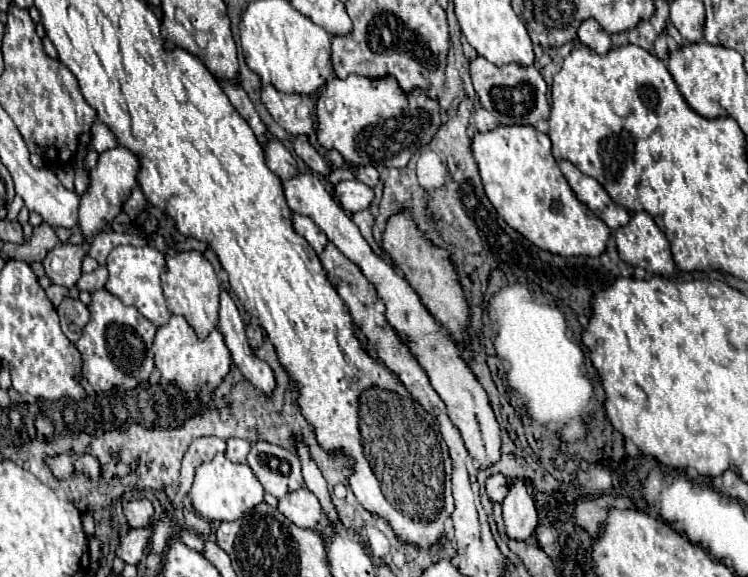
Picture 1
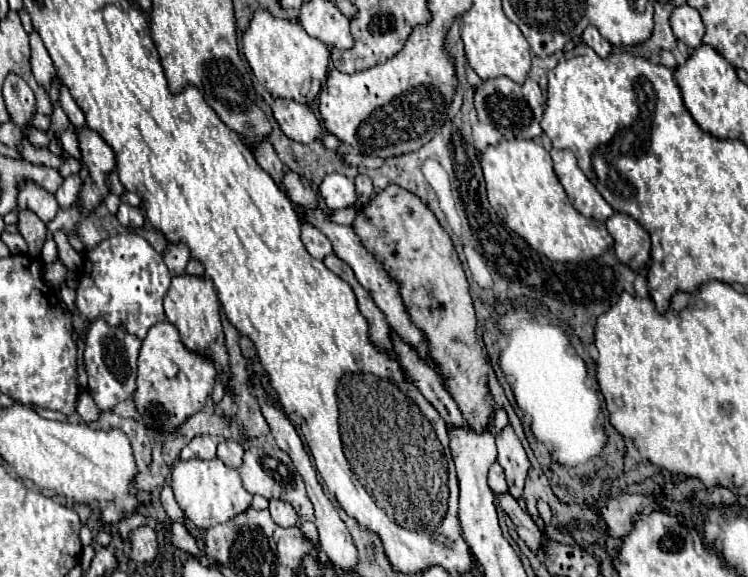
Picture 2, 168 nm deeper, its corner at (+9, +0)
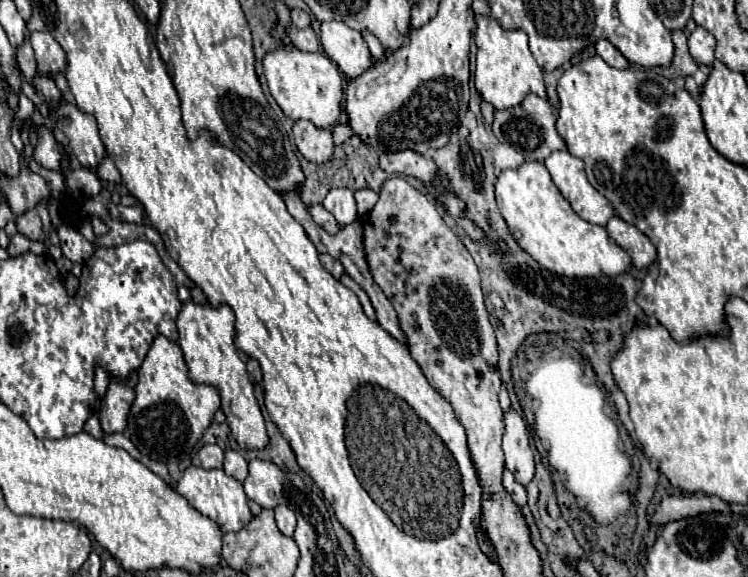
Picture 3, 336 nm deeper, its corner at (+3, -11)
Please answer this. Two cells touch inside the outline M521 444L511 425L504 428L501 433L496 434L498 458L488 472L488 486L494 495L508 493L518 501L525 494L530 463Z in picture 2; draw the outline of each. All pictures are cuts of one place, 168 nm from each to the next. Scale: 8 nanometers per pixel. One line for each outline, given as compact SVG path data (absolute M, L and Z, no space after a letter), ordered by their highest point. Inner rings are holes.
M508 425L496 434L498 458L508 484L508 494L515 500L520 500L526 492L528 471L530 467L528 456L521 445L515 431Z
M497 461L491 465L488 472L488 486L494 495L508 493L508 484L503 473L503 468Z

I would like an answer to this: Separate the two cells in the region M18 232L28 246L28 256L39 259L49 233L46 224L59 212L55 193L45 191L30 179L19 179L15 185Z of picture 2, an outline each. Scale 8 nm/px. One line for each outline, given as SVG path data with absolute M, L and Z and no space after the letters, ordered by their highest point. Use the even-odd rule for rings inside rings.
M19 179L15 185L16 209L29 210L37 214L44 224L48 224L57 216L59 203L55 199L55 193L45 191L45 188L38 187L30 179Z
M29 210L18 211L18 232L28 246L28 256L39 259L45 239L49 233L41 218Z

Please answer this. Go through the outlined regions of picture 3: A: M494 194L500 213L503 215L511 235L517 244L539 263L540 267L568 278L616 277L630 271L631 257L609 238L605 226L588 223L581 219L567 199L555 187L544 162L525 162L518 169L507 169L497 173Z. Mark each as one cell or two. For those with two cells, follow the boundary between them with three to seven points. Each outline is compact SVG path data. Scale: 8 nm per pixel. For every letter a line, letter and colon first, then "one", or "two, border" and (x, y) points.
A: one

